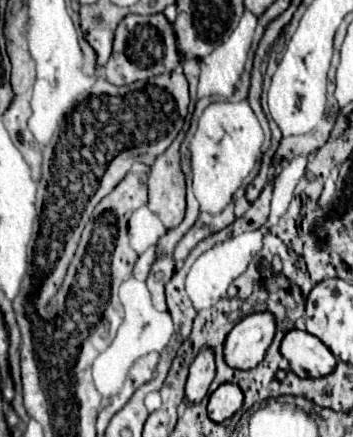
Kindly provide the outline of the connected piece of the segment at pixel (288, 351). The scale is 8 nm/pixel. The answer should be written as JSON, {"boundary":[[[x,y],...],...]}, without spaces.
{"boundary":[[[291,330],[281,342],[281,354],[299,378],[321,378],[335,372],[337,358],[309,332]]]}

